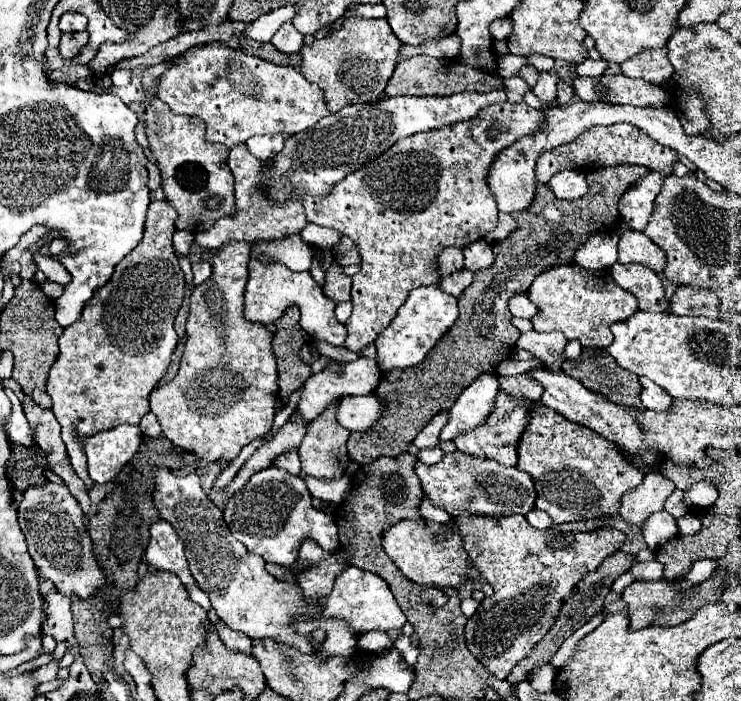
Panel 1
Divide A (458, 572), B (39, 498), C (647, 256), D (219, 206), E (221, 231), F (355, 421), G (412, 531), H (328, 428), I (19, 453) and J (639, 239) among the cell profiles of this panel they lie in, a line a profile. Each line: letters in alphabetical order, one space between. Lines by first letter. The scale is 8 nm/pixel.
A G
B
C J
D
E
F
H
I

